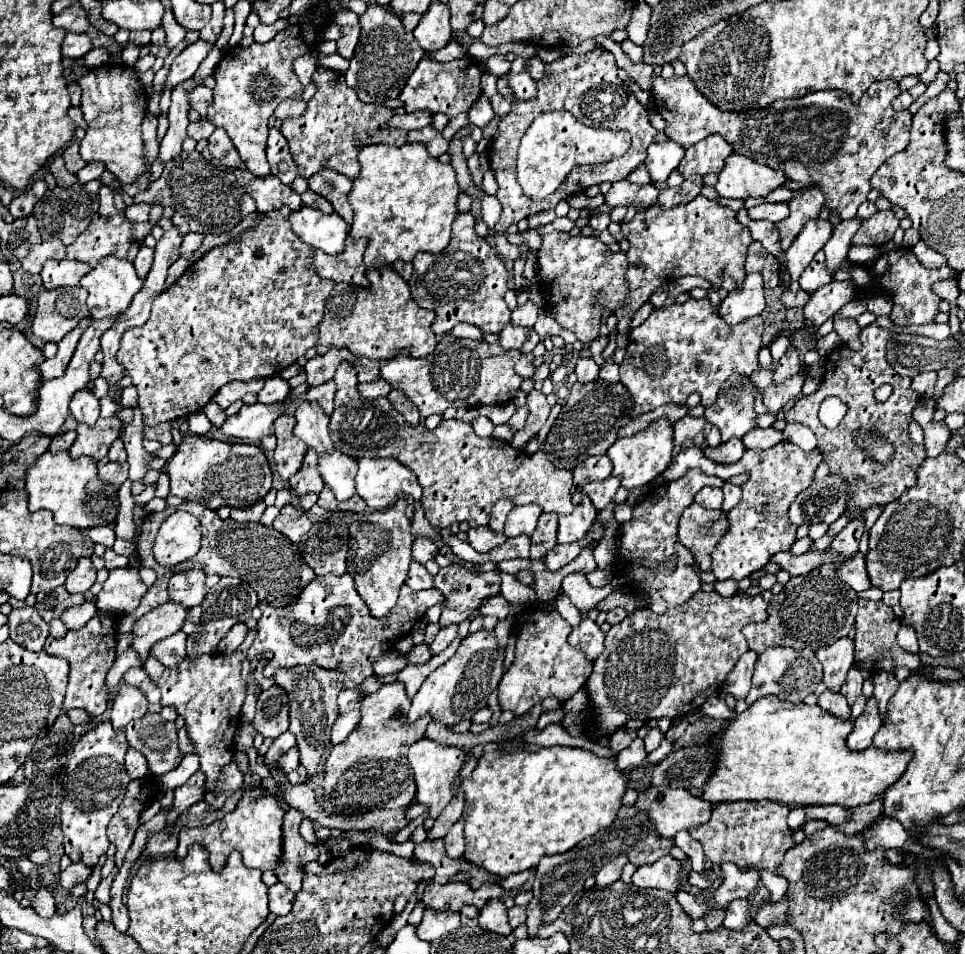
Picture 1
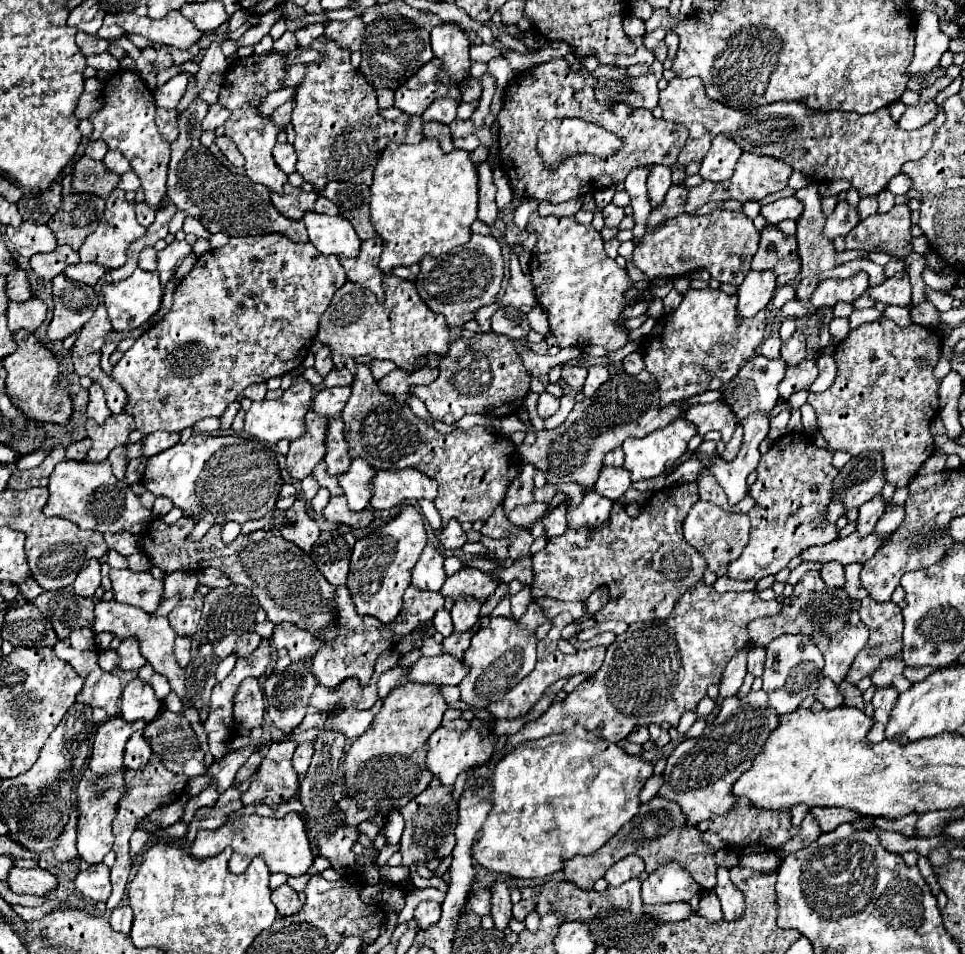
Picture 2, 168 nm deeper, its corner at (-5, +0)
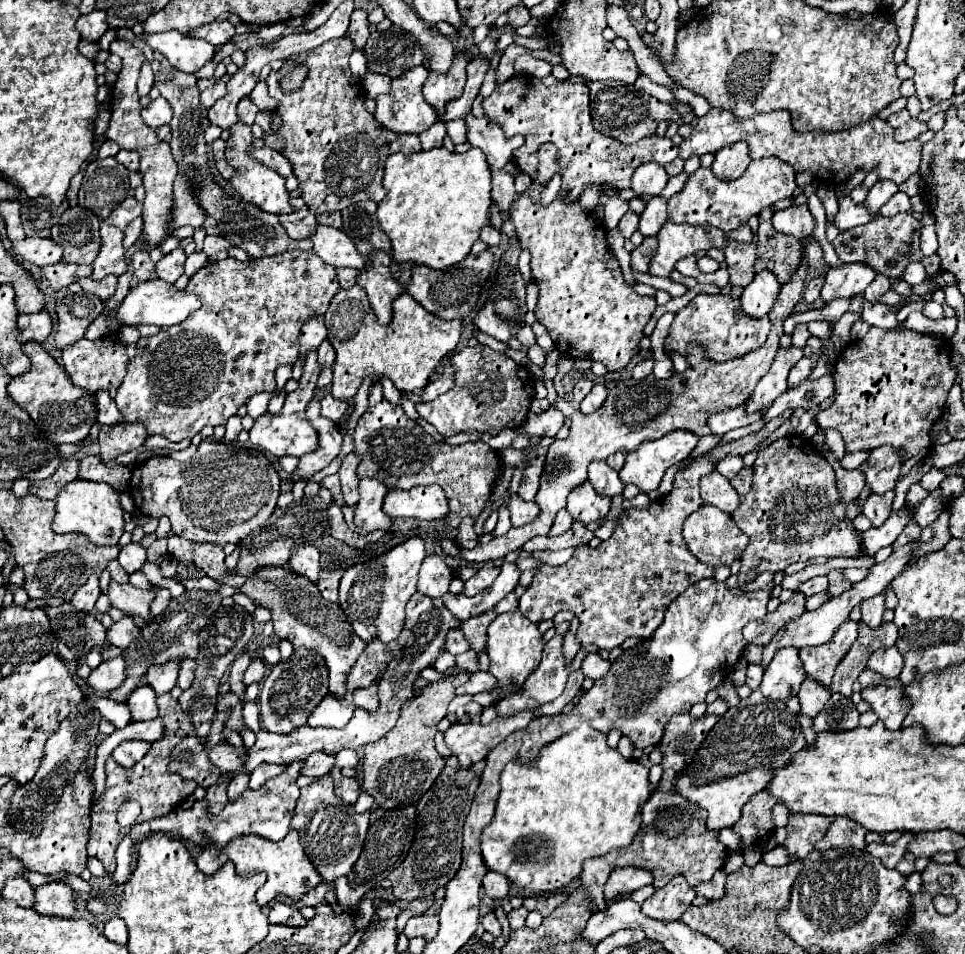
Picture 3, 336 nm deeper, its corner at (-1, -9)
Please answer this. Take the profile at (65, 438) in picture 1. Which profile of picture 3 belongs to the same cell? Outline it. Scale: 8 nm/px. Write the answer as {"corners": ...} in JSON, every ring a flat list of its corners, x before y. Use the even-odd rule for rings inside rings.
{"corners":[[85,456,79,460,79,478,93,482,107,482,115,490,127,488,131,474,127,466,115,462,101,462,97,456]]}

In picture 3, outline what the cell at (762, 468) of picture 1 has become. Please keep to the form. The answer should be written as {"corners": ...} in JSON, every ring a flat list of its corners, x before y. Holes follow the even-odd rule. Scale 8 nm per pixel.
{"corners":[[793,434,775,440,765,450,759,452,753,470,751,492,741,496,743,508,735,512,733,520,749,536,749,544,741,556,741,570,737,574,739,586,745,588,749,570,757,574,763,572,783,572,789,564,807,562,815,556,835,558,835,556,857,556,859,554,859,532,853,528,851,520,845,518,845,508,839,504,839,492,835,488,835,472,813,446,811,440]]}

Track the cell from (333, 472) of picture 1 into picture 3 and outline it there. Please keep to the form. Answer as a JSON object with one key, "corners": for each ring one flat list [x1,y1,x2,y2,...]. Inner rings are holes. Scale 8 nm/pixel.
{"corners":[[375,478,359,480,359,502,355,506,355,524,367,532,373,530,389,530,393,520,383,514,381,504,387,494,387,486]]}

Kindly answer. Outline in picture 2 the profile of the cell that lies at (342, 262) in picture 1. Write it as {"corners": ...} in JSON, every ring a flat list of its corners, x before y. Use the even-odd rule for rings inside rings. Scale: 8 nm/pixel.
{"corners":[[373,237,361,243,361,253,355,259,347,259,347,257,339,257,347,279,353,283,359,283,367,289,371,289,377,295,377,301,383,303,385,295,383,295,383,277,385,273,379,269,379,255,383,251,385,243,381,237]]}

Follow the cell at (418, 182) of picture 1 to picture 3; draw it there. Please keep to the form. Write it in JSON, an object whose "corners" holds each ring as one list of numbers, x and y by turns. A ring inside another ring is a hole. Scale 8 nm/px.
{"corners":[[445,148,421,150,417,154,391,154,385,162,383,188,387,196,377,206,377,218,391,240,391,260,395,264,425,264,435,270,453,266,469,254,473,242,479,238,479,230,489,222,491,172,479,148,469,148,465,154,447,152]]}

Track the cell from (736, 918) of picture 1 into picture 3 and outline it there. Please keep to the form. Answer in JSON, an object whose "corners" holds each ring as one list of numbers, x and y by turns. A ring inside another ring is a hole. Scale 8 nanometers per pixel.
{"corners":[[719,870,719,872,715,872,715,876,709,880,709,882,703,882,703,884,699,884,697,888,695,888,695,892,699,894,699,896,705,896,707,900,719,900,719,898,723,898,725,896,725,890,723,890,723,886,725,886,725,872,723,870]]}

